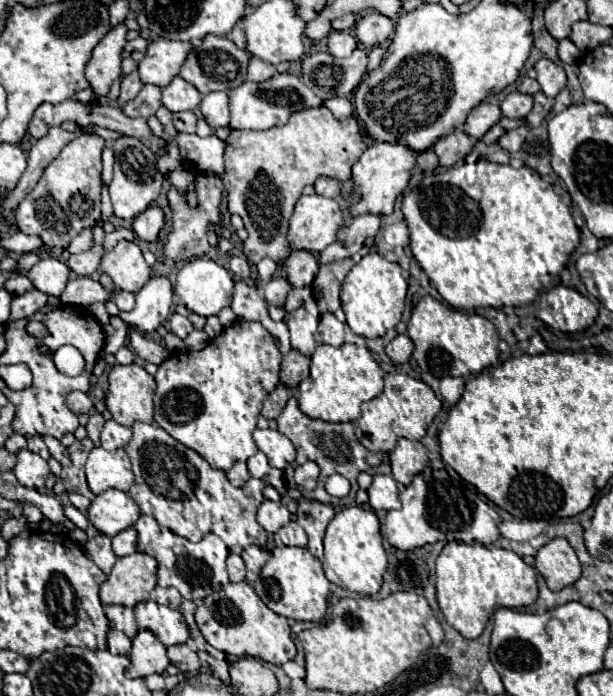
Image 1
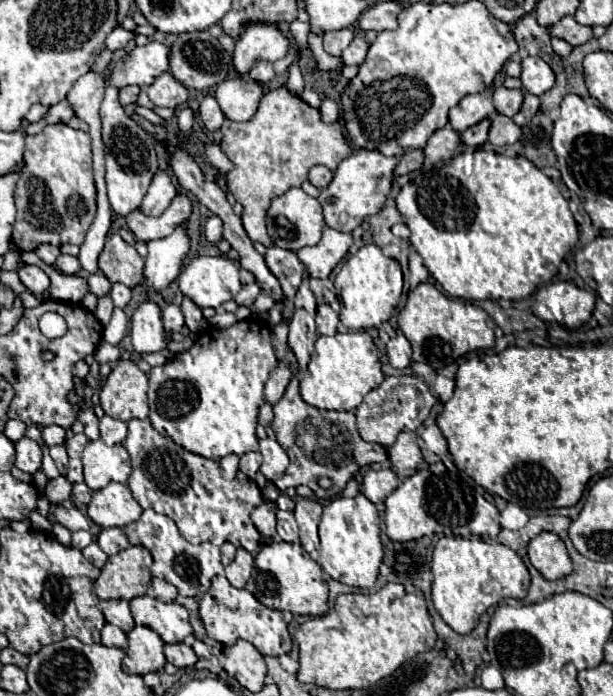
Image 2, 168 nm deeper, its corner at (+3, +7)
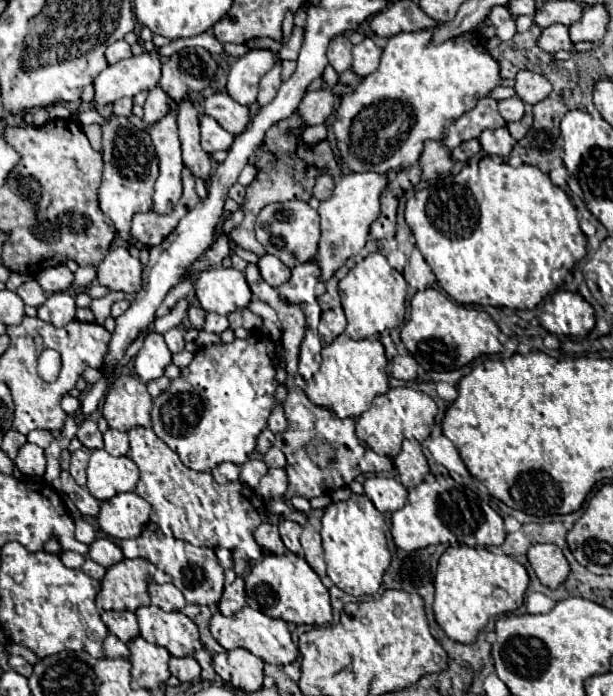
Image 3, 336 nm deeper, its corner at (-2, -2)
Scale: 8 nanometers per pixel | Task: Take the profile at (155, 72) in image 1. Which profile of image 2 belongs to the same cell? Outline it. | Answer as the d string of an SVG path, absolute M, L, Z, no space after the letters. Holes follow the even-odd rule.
M151 40L145 46L137 46L133 52L125 54L115 64L111 84L117 88L129 86L129 84L149 86L163 72L169 70L169 56L171 56L169 46L157 40Z

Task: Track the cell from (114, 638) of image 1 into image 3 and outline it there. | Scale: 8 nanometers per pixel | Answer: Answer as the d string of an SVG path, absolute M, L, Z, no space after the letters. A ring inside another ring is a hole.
M108 635L106 637L106 641L104 641L104 653L106 653L106 657L108 659L118 659L118 657L128 657L130 655L130 651L128 651L128 647L126 647L126 643L122 643L118 637L114 637L114 635Z

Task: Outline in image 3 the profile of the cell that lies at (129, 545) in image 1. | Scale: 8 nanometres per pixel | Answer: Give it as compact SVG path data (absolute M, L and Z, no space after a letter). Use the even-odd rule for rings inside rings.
M96 539L94 543L90 543L88 557L102 567L110 567L110 565L124 559L120 547L112 539Z

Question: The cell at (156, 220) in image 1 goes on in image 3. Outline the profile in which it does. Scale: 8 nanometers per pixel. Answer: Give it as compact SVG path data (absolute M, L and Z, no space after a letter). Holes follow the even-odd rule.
M170 99L168 113L148 129L160 163L160 175L156 179L154 207L152 207L158 213L170 213L182 195L180 171L184 169L184 165L180 157L176 119L178 119L178 103Z

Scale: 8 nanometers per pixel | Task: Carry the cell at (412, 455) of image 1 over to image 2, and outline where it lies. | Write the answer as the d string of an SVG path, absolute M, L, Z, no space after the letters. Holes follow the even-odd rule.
M401 432L397 436L397 442L391 448L387 448L387 454L391 460L391 468L399 478L415 474L417 464L423 460L415 432Z

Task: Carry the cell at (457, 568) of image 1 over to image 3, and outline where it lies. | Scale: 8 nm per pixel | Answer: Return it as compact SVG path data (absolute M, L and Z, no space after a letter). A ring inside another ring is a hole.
M448 547L434 577L436 623L452 641L474 643L490 617L510 613L522 605L528 581L528 571L508 555L494 555L484 547Z

